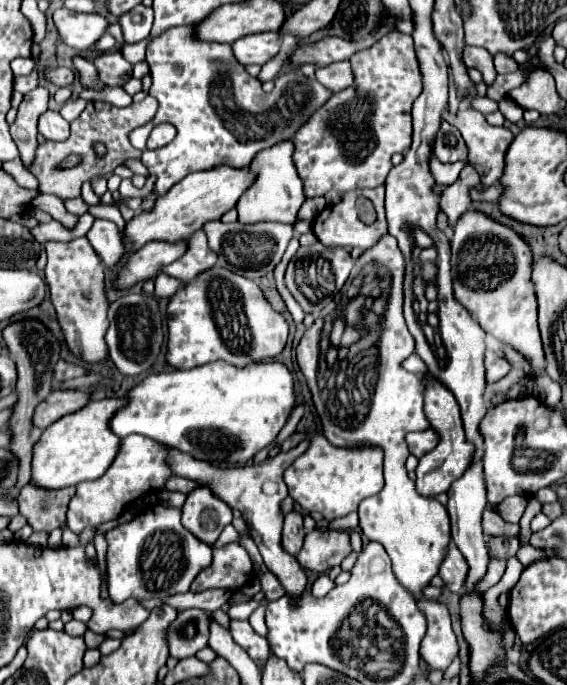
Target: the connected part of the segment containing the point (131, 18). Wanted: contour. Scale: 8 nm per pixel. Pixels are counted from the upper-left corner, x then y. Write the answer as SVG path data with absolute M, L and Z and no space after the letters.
M138 5L138 7L134 7L132 11L124 13L124 15L120 17L120 27L122 27L122 31L124 31L124 39L126 39L128 43L144 41L144 39L150 35L152 21L154 21L152 7Z

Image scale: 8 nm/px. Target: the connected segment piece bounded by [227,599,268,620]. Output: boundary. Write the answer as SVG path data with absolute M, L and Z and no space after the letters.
M263 599L261 601L251 600L239 605L233 605L229 608L227 614L229 618L238 620L247 620L252 612L260 605L266 606L268 601Z

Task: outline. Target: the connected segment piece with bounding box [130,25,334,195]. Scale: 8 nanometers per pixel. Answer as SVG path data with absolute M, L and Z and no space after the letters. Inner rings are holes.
M184 25L184 27L172 27L160 33L153 39L146 49L146 61L149 65L149 73L152 75L152 87L150 95L158 99L160 109L156 117L132 131L132 145L142 151L142 163L148 167L150 175L156 175L154 191L158 195L164 195L174 183L184 179L188 173L194 171L206 171L216 165L228 163L236 167L244 167L252 163L256 153L270 149L272 145L278 145L282 141L294 139L296 131L308 123L308 119L334 95L328 87L320 85L316 79L304 77L300 71L282 73L276 77L276 87L272 93L262 91L262 83L258 77L248 75L246 67L240 65L240 61L234 57L230 45L214 43L214 41L200 41L196 37L196 25ZM160 123L172 123L176 127L176 137L166 147L148 151L146 139L150 131Z

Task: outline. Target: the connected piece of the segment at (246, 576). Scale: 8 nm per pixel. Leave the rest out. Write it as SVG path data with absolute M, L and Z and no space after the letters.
M237 542L228 544L222 549L214 549L214 561L204 569L194 581L190 591L206 589L226 589L236 591L254 579L254 567L248 551Z

